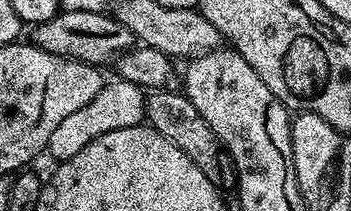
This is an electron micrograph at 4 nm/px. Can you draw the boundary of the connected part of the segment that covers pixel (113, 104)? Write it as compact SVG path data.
M120 78L110 79L101 87L99 94L83 106L83 110L75 110L68 118L63 118L51 134L47 156L53 159L53 162L70 160L87 146L87 142L95 142L103 134L111 134L111 130L123 130L127 126L135 126L145 120L145 98L146 93L139 86Z

